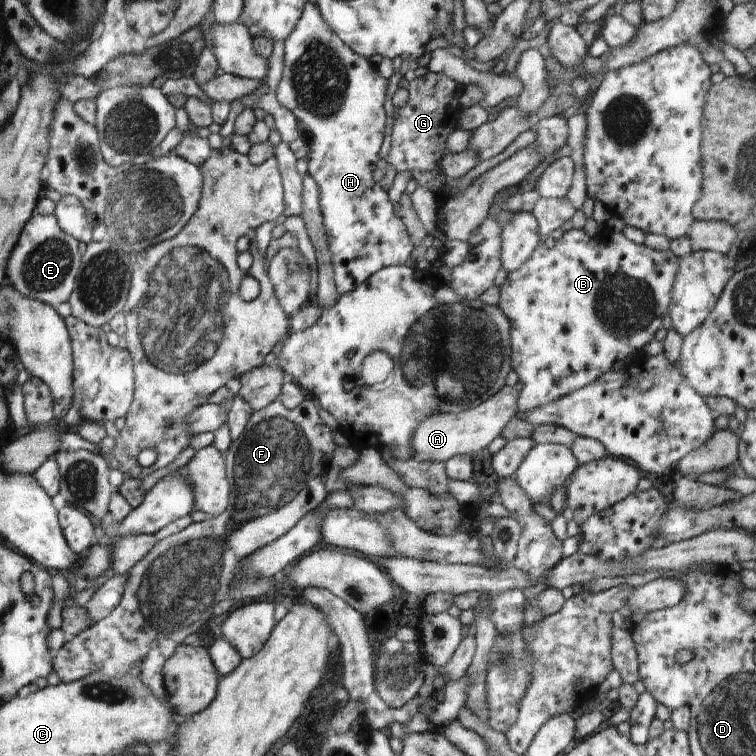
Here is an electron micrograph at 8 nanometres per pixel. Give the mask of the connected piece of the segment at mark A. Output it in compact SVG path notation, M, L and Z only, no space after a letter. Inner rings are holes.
M504 385L494 396L481 402L478 406L464 409L464 412L438 412L428 416L418 424L412 436L412 460L418 462L432 461L445 463L456 455L472 455L486 449L501 435L504 426L519 412L516 388Z

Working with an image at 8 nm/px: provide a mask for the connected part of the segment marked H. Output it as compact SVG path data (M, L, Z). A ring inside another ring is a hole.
M306 3L302 14L284 42L284 67L282 78L274 94L280 106L288 108L295 122L304 125L305 140L309 151L308 173L320 188L320 212L326 228L328 248L332 252L334 284L339 295L352 292L359 284L387 266L404 265L413 252L414 244L406 231L404 222L394 213L394 205L388 193L374 181L372 172L380 158L378 151L384 140L386 112L384 100L388 79L378 74L375 60L356 54L336 36L326 24L318 7Z

